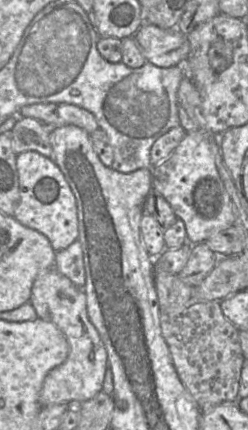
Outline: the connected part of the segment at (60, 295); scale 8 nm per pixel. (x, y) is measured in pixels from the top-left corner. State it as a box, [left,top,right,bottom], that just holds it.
[29,269,108,407]

